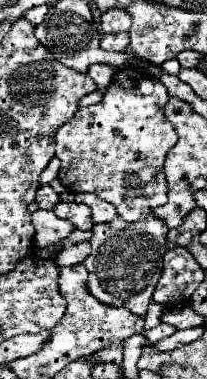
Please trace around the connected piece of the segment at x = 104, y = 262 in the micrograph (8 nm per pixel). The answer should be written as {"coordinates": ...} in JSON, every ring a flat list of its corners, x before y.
{"coordinates":[[147,215,135,223,127,223,121,217,115,217,111,223,93,225,91,233,91,255,79,263,89,271,89,293,93,293,93,297,97,297,101,303,127,307,135,315,145,315,151,293,163,269,163,255,167,251,167,225,153,215]]}

